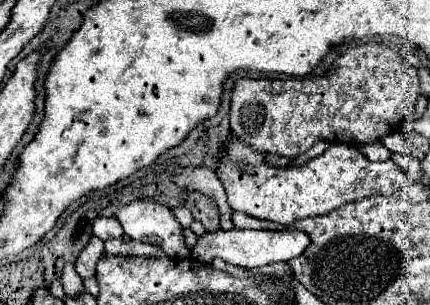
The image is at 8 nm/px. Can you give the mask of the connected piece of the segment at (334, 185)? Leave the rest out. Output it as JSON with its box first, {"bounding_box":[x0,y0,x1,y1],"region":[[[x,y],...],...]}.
{"bounding_box":[216,134,408,224],"region":[[[230,134],[224,152],[220,152],[216,176],[222,182],[228,204],[234,212],[242,212],[260,220],[272,220],[278,224],[292,224],[300,218],[322,216],[348,202],[374,194],[388,196],[404,188],[408,182],[408,176],[396,162],[370,162],[350,144],[330,144],[324,154],[308,160],[306,164],[286,168],[270,166],[262,152],[246,148],[250,146]]]}

